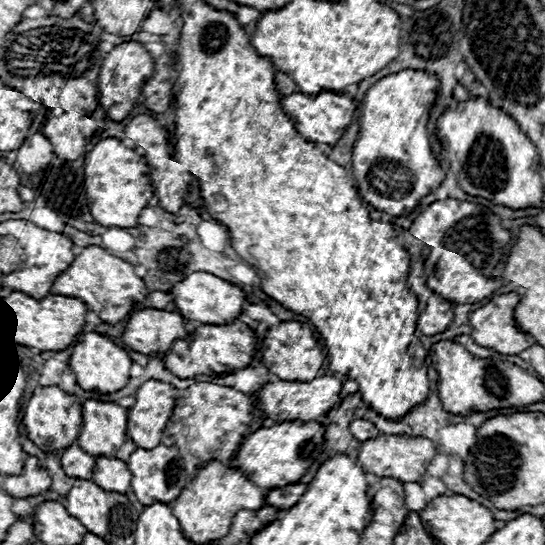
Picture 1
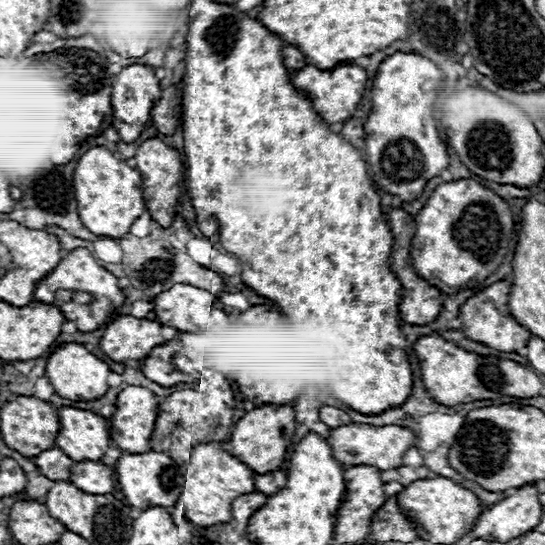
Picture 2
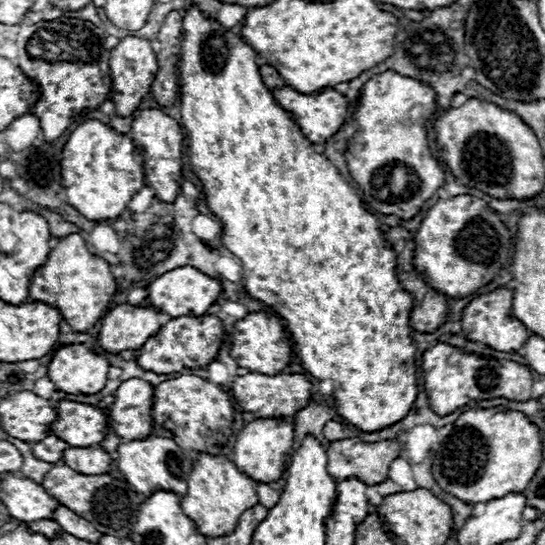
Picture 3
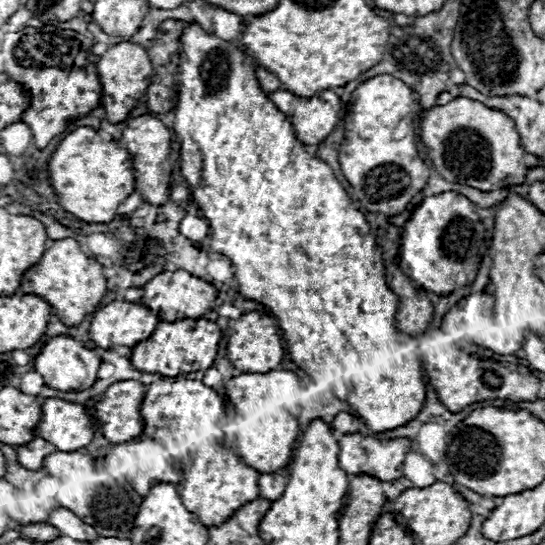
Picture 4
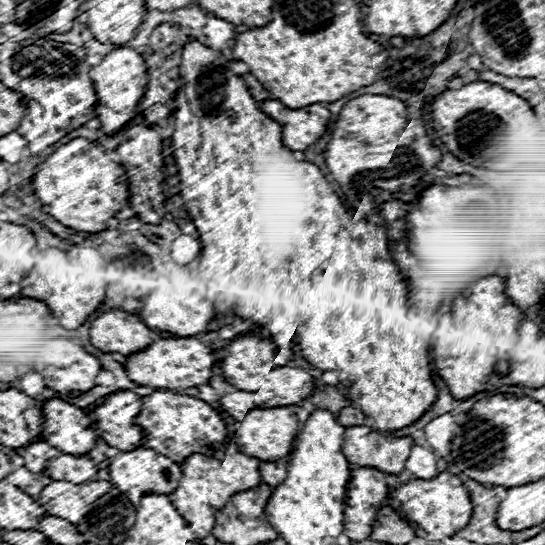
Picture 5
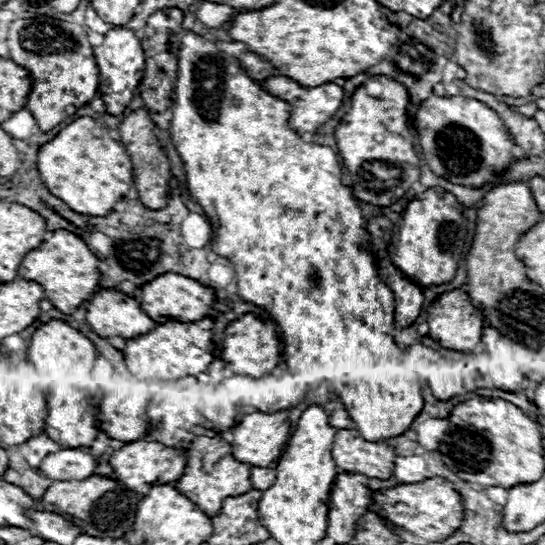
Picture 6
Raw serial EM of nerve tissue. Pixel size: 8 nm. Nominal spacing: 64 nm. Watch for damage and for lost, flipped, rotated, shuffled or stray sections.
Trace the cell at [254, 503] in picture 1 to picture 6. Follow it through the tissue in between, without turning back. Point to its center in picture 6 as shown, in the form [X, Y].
[212, 474]

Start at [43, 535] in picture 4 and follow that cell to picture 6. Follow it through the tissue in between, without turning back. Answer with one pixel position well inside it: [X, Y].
[26, 539]

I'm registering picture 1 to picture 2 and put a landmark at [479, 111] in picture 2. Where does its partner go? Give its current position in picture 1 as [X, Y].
[471, 119]

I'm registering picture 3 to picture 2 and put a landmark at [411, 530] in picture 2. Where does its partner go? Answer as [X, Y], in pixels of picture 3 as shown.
[394, 542]

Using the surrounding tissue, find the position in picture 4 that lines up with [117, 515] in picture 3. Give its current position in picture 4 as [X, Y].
[119, 517]

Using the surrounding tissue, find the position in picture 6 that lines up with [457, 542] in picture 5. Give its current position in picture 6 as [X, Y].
[451, 544]

